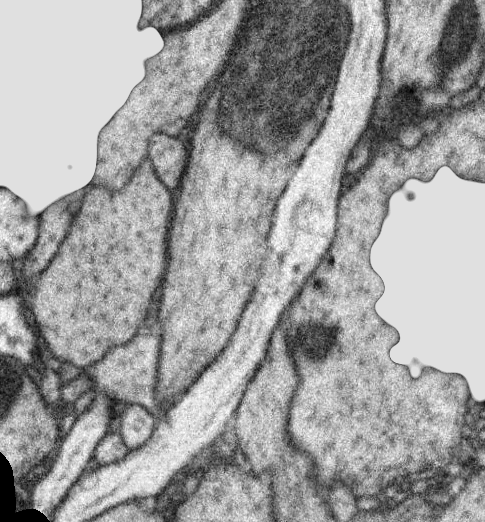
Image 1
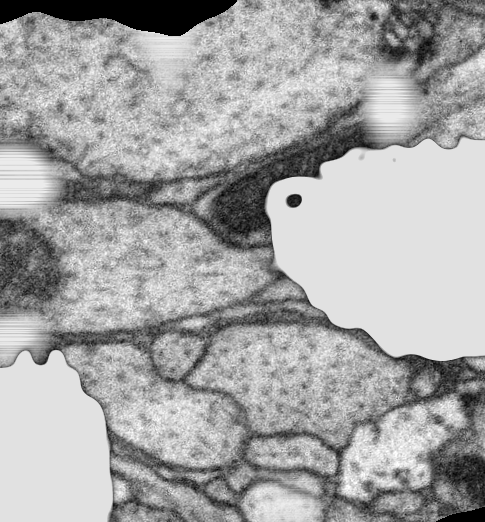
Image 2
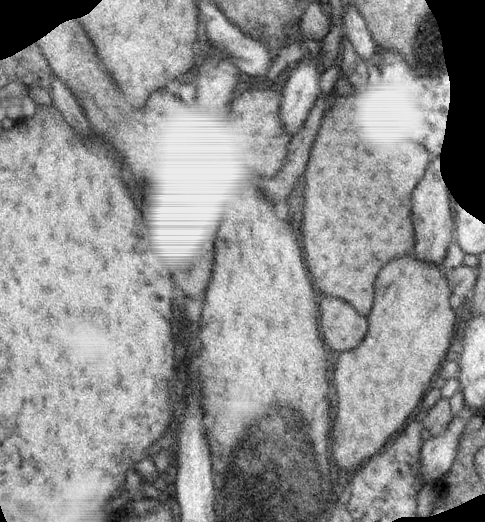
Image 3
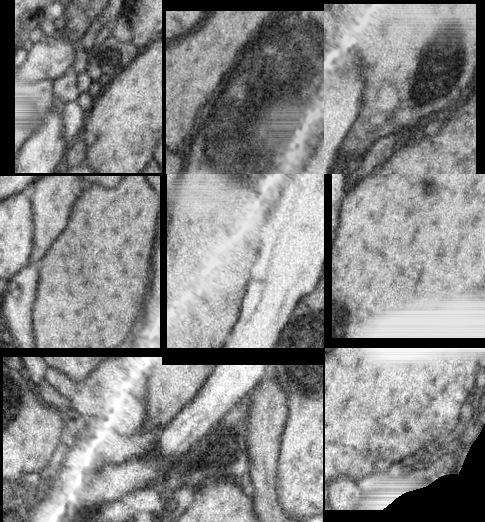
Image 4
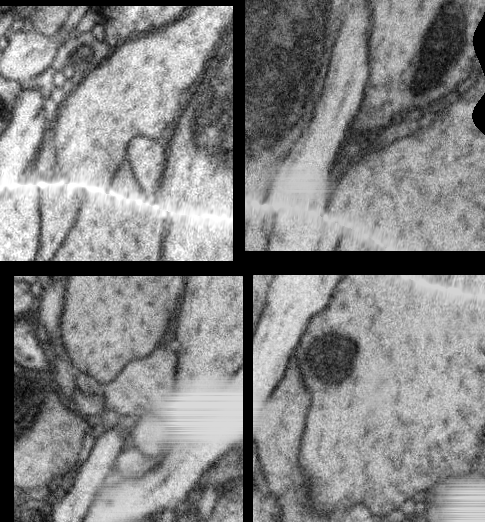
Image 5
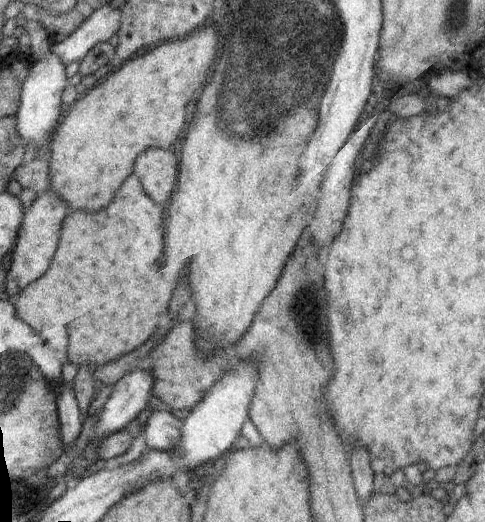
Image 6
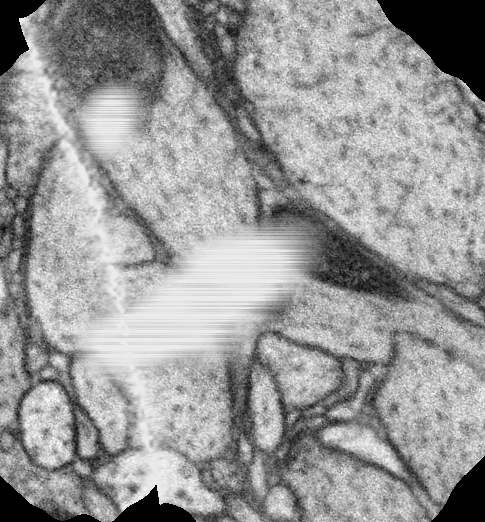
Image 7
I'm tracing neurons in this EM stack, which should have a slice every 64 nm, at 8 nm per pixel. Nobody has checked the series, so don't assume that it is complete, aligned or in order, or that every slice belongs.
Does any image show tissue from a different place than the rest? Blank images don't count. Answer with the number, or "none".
none

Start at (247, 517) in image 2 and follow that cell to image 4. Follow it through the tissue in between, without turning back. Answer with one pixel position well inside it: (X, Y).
(4, 238)

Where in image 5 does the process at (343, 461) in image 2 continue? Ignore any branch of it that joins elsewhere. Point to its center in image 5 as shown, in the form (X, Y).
(23, 339)

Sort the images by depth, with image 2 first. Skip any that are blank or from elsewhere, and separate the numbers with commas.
2, 7, 3, 6, 1, 5, 4

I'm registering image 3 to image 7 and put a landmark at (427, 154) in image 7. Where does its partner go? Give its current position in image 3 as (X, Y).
(32, 266)

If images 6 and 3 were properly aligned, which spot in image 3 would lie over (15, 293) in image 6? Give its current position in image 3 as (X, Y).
(433, 164)

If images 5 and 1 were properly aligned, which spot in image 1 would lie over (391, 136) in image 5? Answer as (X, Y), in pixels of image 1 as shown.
(398, 148)

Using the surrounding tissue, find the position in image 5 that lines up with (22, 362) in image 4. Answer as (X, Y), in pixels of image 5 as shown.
(47, 362)

